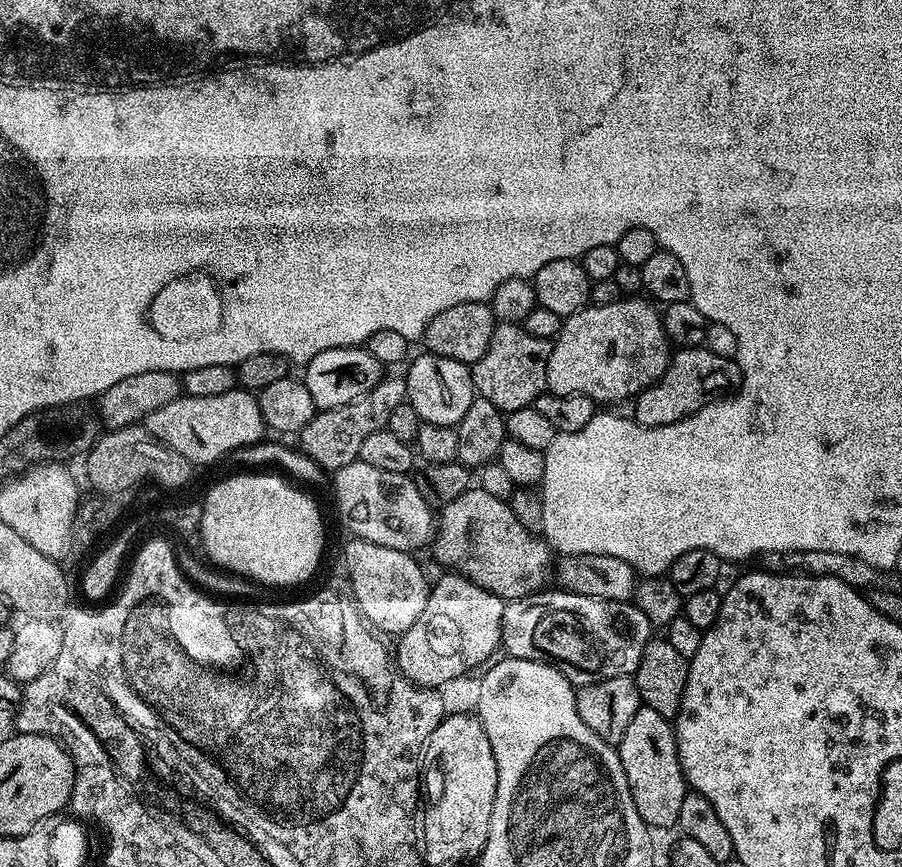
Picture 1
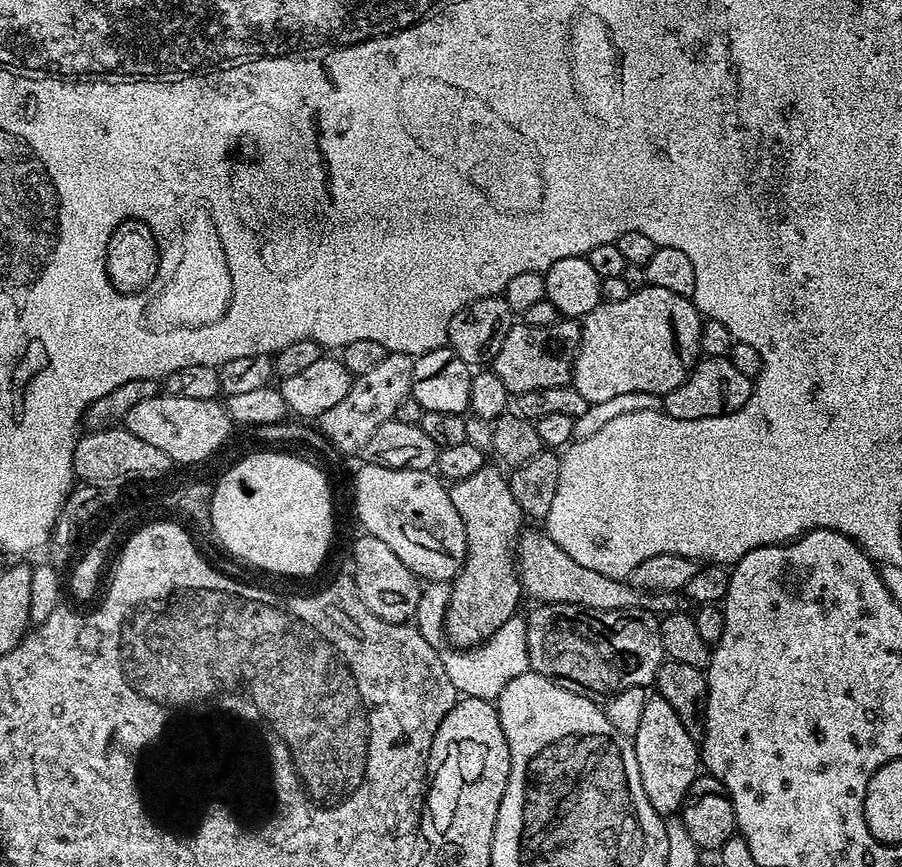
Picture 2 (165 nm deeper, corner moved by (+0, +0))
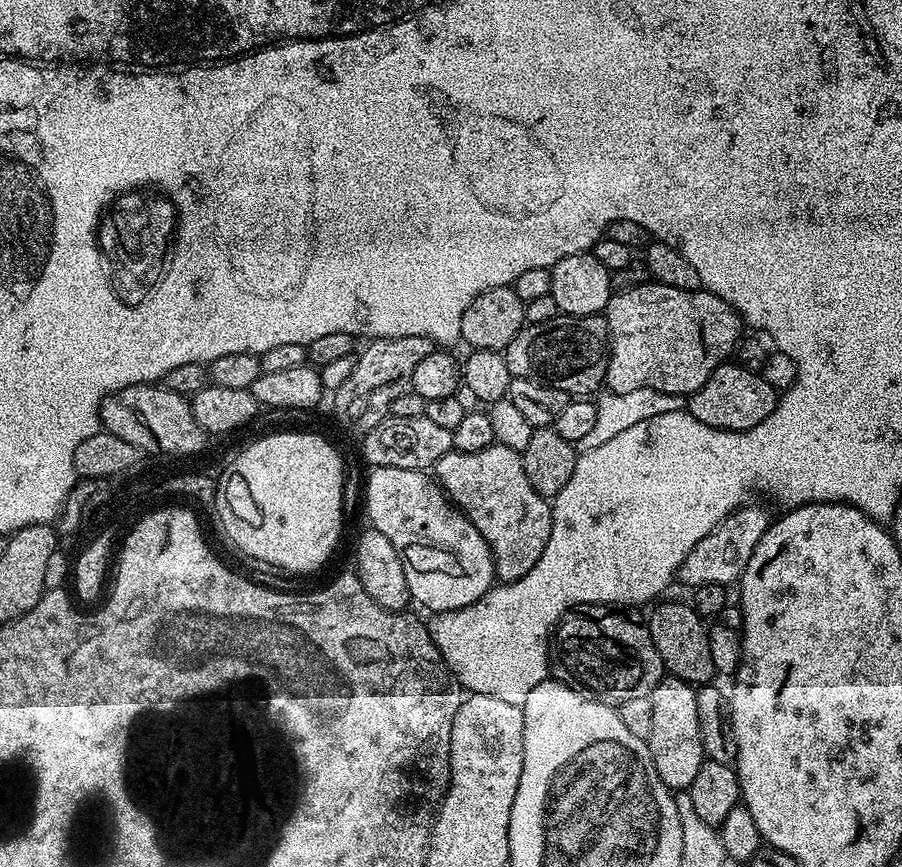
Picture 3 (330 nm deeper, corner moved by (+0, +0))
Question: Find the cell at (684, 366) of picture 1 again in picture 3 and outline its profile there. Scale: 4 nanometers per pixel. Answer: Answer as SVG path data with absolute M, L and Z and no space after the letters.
M738 362L719 364L706 378L706 382L697 392L687 397L686 410L698 422L706 422L706 426L714 426L731 432L745 432L758 426L776 409L778 389L770 386L759 371L743 368Z

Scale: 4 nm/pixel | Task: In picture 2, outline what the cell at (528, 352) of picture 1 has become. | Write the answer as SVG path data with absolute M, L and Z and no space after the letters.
M558 318L549 328L513 323L502 350L490 362L491 371L502 378L502 386L510 394L542 390L546 386L571 384L572 367L580 349L580 324L572 318Z

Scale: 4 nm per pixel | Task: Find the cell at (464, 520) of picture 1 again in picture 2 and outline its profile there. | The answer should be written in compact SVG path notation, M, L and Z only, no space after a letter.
M521 531L515 545L516 570L520 573L520 586L525 593L528 592L540 604L573 604L579 608L593 608L594 610L618 610L627 612L630 608L643 608L645 612L653 614L667 614L669 612L688 612L689 601L679 592L642 592L637 590L627 579L615 580L606 574L598 574L598 570L589 570L588 567L574 562L562 546L552 541L547 531L528 532Z

